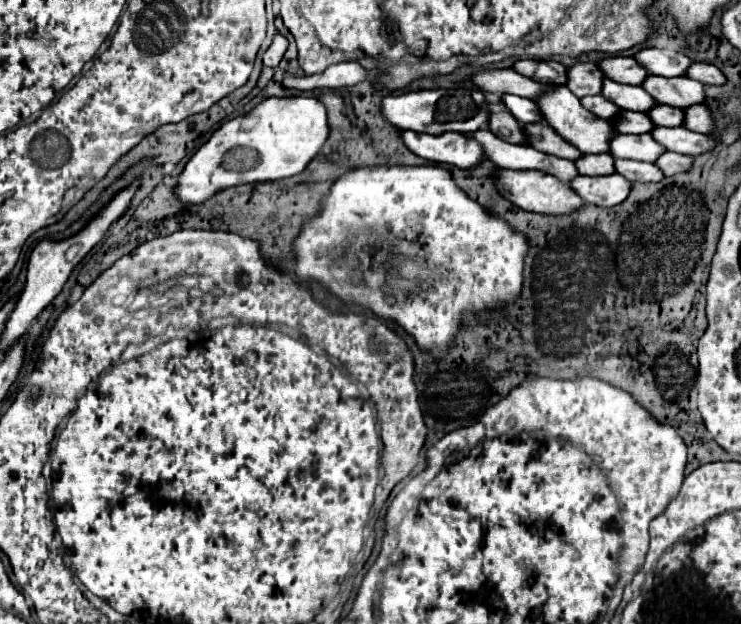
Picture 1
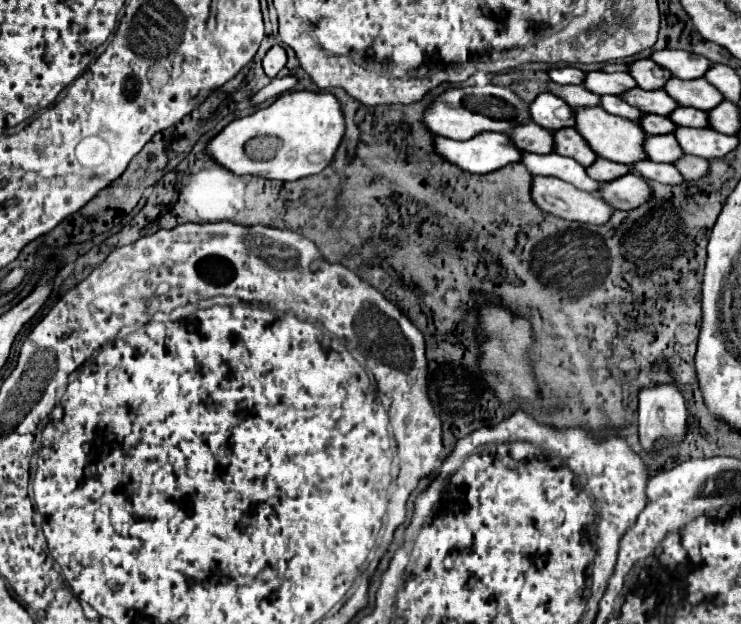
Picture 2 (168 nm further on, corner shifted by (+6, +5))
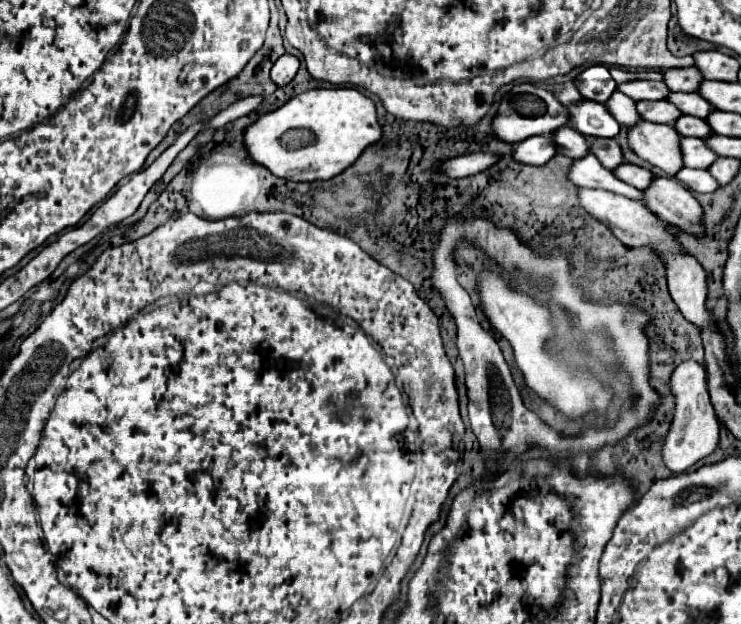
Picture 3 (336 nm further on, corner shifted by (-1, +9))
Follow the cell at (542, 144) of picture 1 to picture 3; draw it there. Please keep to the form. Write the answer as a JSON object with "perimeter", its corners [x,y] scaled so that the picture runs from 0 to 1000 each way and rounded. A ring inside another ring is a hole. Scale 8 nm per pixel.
{"perimeter":[[[795,218],[792,221],[792,231],[795,231],[795,244],[800,250],[806,250],[806,256],[827,272],[830,266],[835,266],[841,260],[841,250],[838,250],[838,237],[835,231],[825,221],[825,224],[808,224],[808,218]]]}

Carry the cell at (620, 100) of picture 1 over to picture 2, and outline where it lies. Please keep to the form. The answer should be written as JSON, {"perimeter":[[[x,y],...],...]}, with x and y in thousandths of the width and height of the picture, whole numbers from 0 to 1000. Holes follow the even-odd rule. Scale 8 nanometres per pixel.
{"perimeter":[[[856,141],[853,147],[845,147],[842,154],[837,154],[842,160],[848,160],[850,167],[858,167],[858,173],[864,173],[872,183],[891,183],[891,186],[904,186],[912,173],[915,163],[907,160],[896,144],[891,147],[880,147],[880,144],[866,144],[866,141]]]}

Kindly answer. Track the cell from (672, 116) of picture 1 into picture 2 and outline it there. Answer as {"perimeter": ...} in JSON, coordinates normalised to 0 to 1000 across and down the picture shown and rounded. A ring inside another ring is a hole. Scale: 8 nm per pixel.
{"perimeter":[[[912,173],[912,179],[907,179],[907,196],[915,202],[931,202],[931,205],[958,205],[955,196],[955,179],[939,176],[939,173]]]}

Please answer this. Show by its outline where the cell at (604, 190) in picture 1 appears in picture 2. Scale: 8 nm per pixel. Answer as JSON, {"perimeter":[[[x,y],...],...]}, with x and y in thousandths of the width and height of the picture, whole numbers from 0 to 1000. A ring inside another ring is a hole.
{"perimeter":[[[853,276],[829,292],[812,295],[807,311],[831,337],[856,337],[880,321],[880,304],[874,292]]]}

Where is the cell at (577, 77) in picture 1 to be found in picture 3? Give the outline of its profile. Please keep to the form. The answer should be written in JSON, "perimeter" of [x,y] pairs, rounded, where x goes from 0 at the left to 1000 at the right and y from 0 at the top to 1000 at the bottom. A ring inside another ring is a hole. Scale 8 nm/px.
{"perimeter":[[[849,128],[833,135],[833,144],[854,160],[895,160],[903,151],[903,141],[895,131],[881,128]]]}

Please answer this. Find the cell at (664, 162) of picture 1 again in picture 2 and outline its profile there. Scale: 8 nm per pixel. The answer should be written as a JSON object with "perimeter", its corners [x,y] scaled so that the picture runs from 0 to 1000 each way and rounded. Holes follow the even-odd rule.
{"perimeter":[[[926,247],[923,256],[915,256],[910,266],[912,266],[912,269],[926,282],[926,288],[931,288],[931,292],[955,282],[955,272],[958,272],[958,260],[955,260],[955,256],[942,253],[942,250],[931,250],[931,247]]]}

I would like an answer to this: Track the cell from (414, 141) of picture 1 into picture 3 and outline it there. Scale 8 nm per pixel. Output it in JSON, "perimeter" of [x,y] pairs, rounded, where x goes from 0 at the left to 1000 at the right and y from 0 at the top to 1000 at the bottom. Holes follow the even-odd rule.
{"perimeter":[[[717,218],[717,224],[703,224],[700,231],[690,231],[690,253],[700,263],[735,263],[746,253],[749,231],[741,218]]]}

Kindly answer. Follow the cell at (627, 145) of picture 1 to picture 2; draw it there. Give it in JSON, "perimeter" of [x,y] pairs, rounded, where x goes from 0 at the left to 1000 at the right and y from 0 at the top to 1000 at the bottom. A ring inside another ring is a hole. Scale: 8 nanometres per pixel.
{"perimeter":[[[907,215],[877,218],[877,224],[869,231],[869,240],[874,244],[877,256],[899,260],[899,263],[912,263],[923,250],[918,231],[912,228],[912,218]]]}

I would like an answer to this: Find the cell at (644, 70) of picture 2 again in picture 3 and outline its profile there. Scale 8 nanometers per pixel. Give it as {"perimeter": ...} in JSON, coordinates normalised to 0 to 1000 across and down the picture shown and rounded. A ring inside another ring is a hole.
{"perimeter":[[[938,106],[933,109],[903,109],[895,115],[895,131],[906,147],[938,147],[949,122]]]}

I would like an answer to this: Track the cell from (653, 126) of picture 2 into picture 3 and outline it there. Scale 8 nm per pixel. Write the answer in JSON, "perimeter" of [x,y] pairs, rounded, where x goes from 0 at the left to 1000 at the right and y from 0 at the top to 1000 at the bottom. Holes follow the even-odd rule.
{"perimeter":[[[916,186],[916,192],[911,192],[908,205],[919,215],[919,218],[938,218],[938,221],[951,221],[960,215],[960,205],[954,202],[954,196],[949,189],[938,189],[938,186]]]}

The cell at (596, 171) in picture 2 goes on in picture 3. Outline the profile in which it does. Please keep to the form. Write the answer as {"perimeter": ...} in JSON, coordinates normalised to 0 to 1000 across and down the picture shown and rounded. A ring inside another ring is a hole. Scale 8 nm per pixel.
{"perimeter":[[[835,263],[835,269],[827,269],[830,282],[835,282],[835,288],[868,304],[868,298],[876,298],[881,279],[873,269],[857,266],[857,263]]]}

